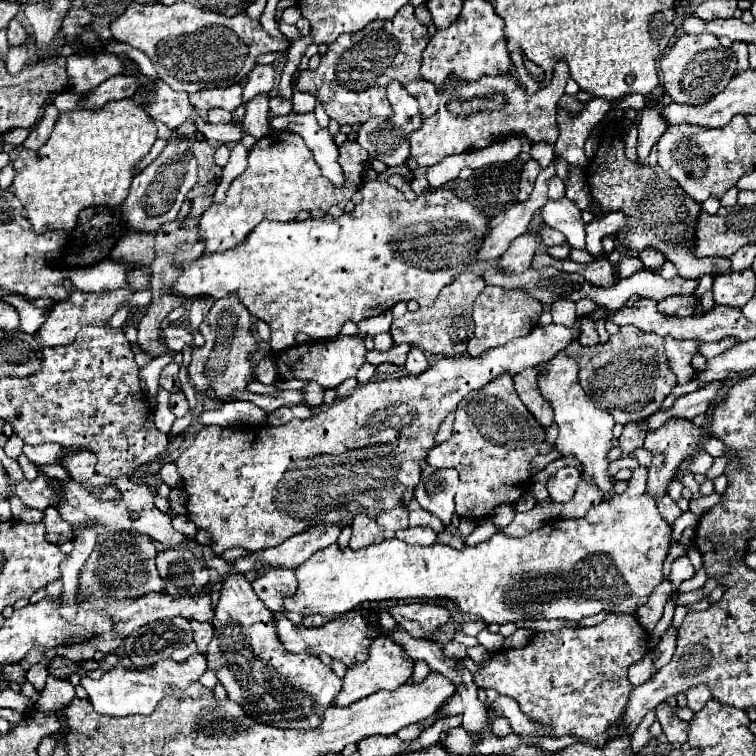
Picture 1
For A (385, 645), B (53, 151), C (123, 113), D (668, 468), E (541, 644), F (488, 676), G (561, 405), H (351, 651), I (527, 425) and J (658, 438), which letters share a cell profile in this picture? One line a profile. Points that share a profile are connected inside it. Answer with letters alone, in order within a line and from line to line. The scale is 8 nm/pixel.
A
B C
D J
E F
G
H
I

